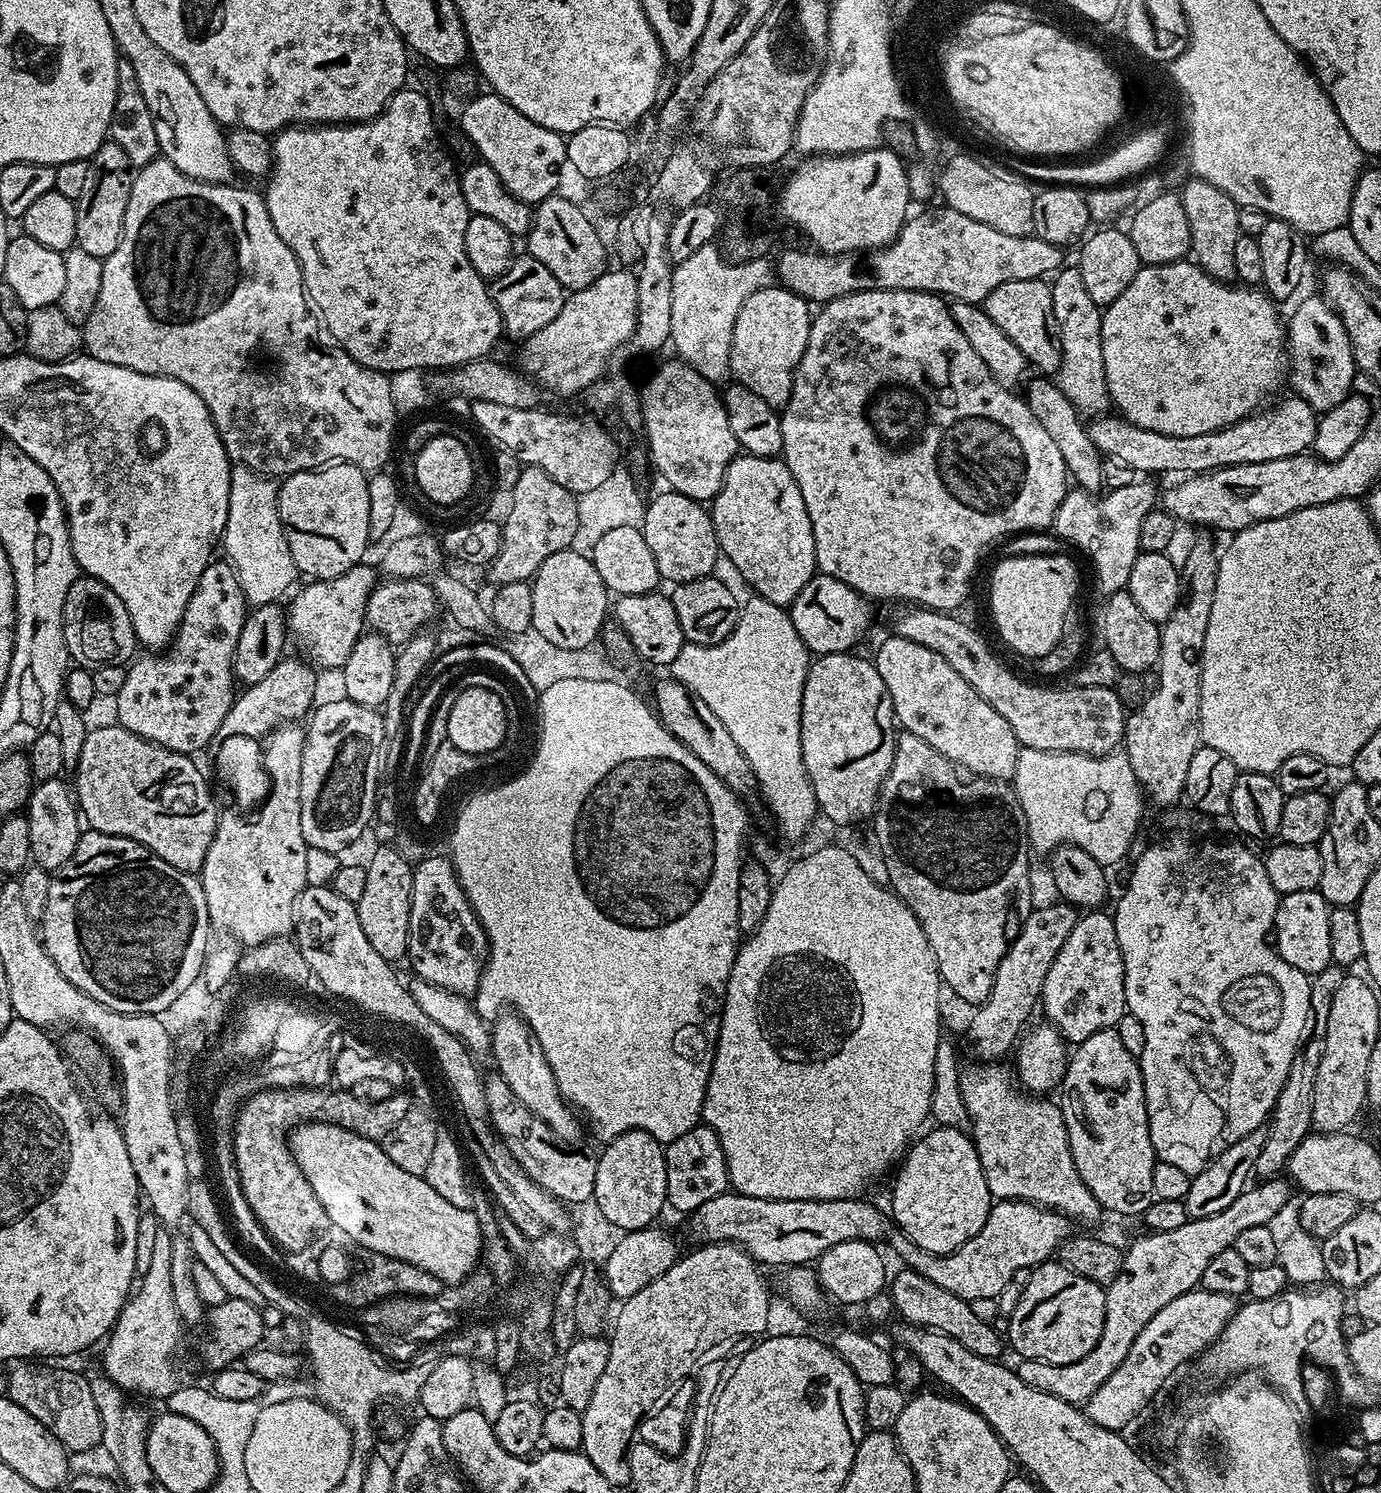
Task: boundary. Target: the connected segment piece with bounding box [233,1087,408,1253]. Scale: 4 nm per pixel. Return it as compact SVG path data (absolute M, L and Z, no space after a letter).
M311 1087L257 1089L239 1107L233 1152L240 1184L265 1232L283 1251L293 1253L304 1249L312 1243L315 1237L325 1233L330 1226L328 1215L322 1209L322 1204L314 1194L313 1187L301 1173L296 1162L296 1157L288 1143L288 1131L300 1123L317 1122L340 1125L359 1135L380 1136L386 1130L393 1130L408 1112L408 1100L405 1093L398 1092L398 1094L372 1102L356 1094L349 1089L339 1088L318 1088L314 1091Z

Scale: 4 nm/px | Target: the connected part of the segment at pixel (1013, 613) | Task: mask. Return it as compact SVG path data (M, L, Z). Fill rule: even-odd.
M1008 556L992 572L992 593L988 596L992 603L992 620L1001 638L1018 655L1039 658L1054 647L1054 642L1058 642L1064 619L1068 612L1073 611L1072 603L1079 588L1080 576L1076 573L1076 564L1068 556Z

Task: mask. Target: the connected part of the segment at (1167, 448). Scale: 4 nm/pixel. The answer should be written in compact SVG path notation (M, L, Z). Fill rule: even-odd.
M1292 394L1289 397L1289 400L1282 401L1277 408L1272 408L1269 412L1257 411L1244 420L1239 420L1237 424L1228 424L1210 434L1158 434L1154 430L1146 430L1142 426L1132 424L1119 414L1105 414L1093 419L1087 425L1087 430L1101 457L1118 458L1137 474L1215 472L1217 468L1299 456L1311 449L1316 437L1318 413L1300 396Z

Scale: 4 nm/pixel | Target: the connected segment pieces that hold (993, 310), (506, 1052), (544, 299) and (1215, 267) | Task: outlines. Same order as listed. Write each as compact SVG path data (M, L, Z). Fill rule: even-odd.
M1047 279L1002 282L998 290L994 290L983 300L982 307L990 320L1018 346L1029 365L1033 369L1037 368L1037 373L1049 378L1055 377L1060 369L1060 345L1054 331L1051 283Z
M504 1014L491 1025L492 1034L491 1055L496 1055L495 1071L500 1073L500 1077L507 1082L510 1090L518 1094L526 1106L542 1122L549 1124L551 1128L560 1136L565 1138L575 1137L576 1120L578 1116L570 1107L567 1100L560 1095L554 1074L550 1070L550 1062L546 1060L546 1054L542 1054L542 1046L538 1038L528 1028L528 1023L518 1014Z
M527 254L517 255L511 266L491 281L490 291L503 331L507 335L509 332L510 335L517 336L520 342L527 341L528 337L538 334L544 326L554 322L566 299L566 290L558 278L554 278L554 274L550 274L550 270L546 270L538 258Z
M1199 178L1185 179L1178 192L1182 210L1186 210L1186 223L1190 226L1190 256L1202 271L1216 280L1236 280L1234 270L1234 246L1242 234L1240 215L1242 209L1218 186Z

